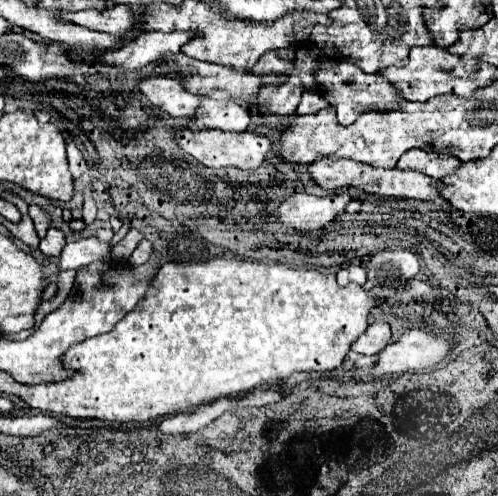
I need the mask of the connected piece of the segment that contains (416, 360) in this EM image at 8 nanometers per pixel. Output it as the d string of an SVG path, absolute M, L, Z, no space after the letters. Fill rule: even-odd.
M422 330L404 332L402 338L394 344L388 344L382 352L378 352L378 362L372 366L370 374L380 378L384 374L404 374L416 372L424 368L432 368L442 362L454 344L454 338L432 336Z

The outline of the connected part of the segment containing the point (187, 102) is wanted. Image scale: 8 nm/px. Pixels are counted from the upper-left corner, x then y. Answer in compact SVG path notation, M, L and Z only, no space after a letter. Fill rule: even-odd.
M152 76L140 82L140 90L146 98L158 106L162 112L174 118L194 118L196 110L202 102L202 96L186 92L186 88L176 78L166 76Z

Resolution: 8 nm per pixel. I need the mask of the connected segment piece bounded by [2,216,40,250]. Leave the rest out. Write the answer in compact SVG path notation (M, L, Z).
M24 216L20 224L12 224L12 222L8 222L8 220L2 220L2 224L12 232L12 236L20 238L20 240L22 240L24 244L28 244L32 250L38 248L40 238L38 238L38 234L36 234L36 230L34 230L34 224L32 224L30 216Z

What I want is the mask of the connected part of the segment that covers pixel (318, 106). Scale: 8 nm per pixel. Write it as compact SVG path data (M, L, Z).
M304 94L300 104L298 104L298 114L306 114L306 112L320 112L322 108L330 106L328 100L322 94Z

